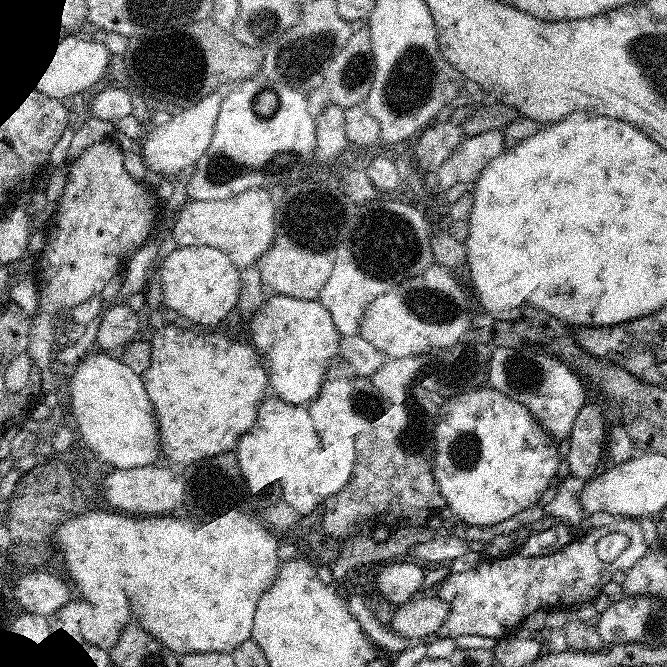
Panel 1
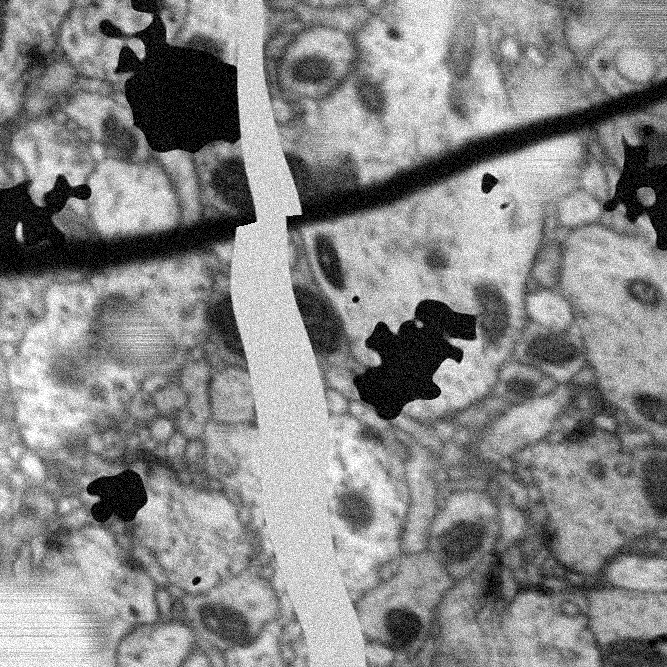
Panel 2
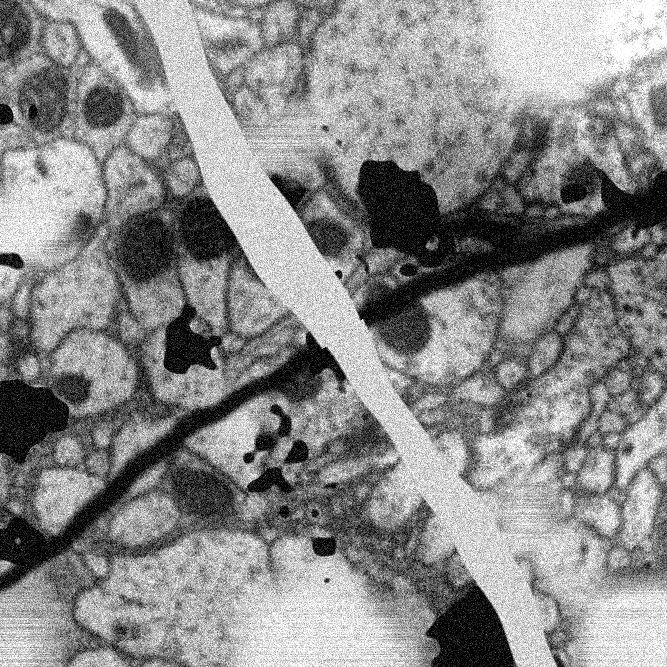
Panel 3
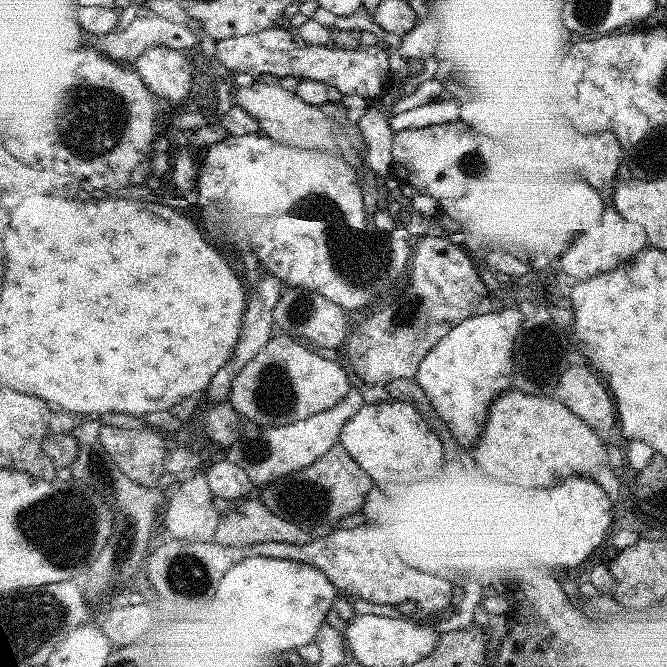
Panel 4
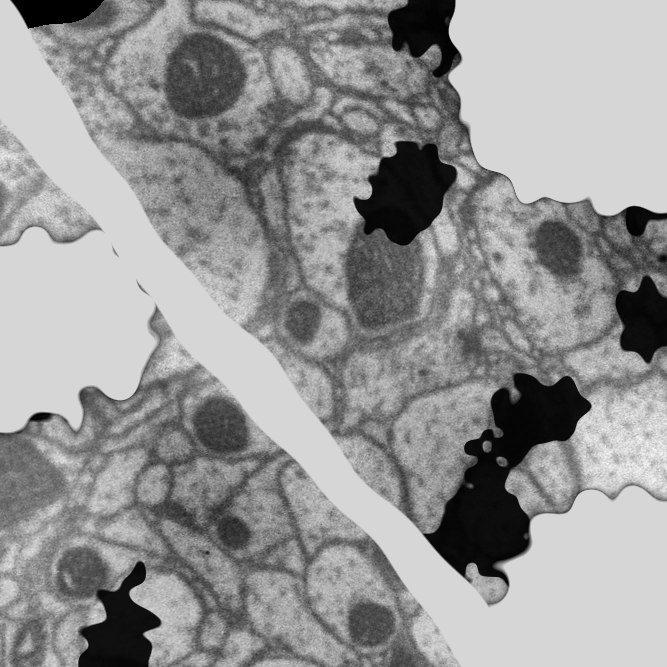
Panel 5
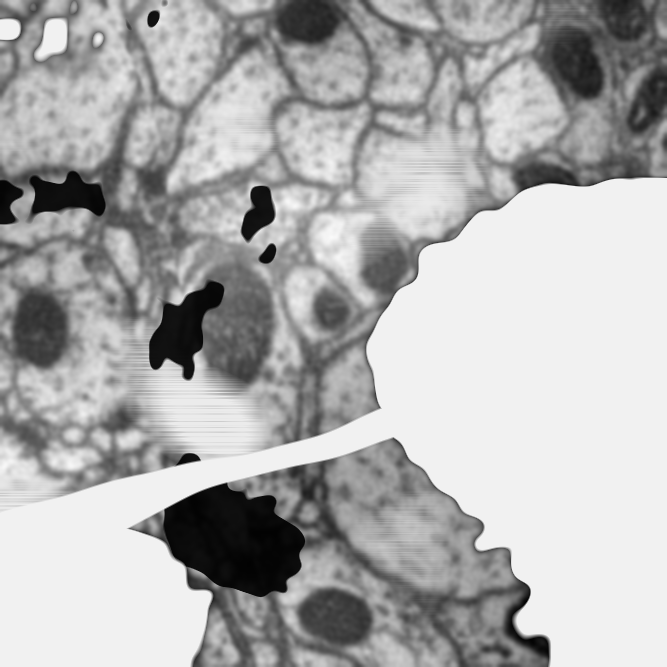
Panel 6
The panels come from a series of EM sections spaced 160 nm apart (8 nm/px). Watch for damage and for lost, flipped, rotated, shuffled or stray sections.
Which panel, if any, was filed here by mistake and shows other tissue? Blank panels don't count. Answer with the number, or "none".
2

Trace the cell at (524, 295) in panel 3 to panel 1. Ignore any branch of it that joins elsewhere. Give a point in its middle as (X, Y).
(637, 488)

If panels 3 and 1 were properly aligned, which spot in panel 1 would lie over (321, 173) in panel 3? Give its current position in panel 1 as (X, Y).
(443, 249)

